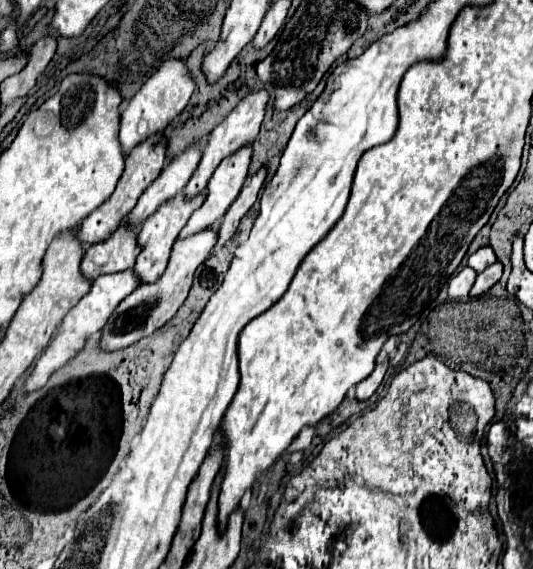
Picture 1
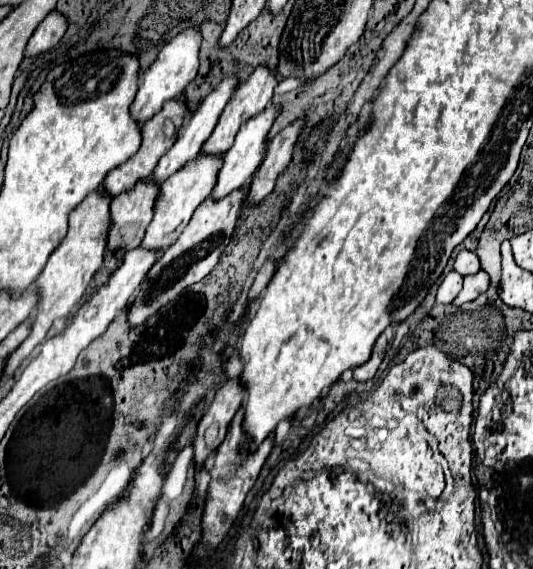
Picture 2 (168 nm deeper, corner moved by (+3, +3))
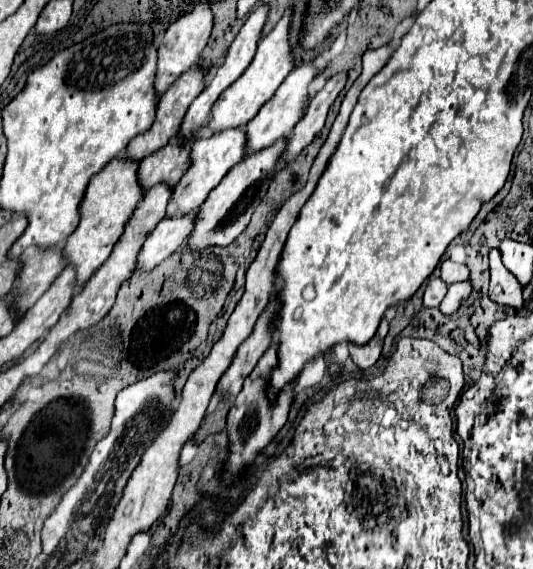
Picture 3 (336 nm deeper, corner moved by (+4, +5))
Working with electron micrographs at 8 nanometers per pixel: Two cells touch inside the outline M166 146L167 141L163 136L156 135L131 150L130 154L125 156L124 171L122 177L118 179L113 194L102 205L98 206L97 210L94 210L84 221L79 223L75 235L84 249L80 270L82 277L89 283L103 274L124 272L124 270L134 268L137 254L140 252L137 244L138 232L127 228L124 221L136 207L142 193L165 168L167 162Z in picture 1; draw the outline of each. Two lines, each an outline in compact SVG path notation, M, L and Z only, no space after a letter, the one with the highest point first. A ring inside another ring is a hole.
M156 135L136 146L128 156L125 156L124 171L122 172L122 177L118 179L118 184L113 194L102 205L98 206L97 210L94 210L84 221L79 223L79 227L77 227L76 239L84 250L92 247L92 245L108 240L113 232L120 228L125 218L136 207L136 203L142 196L142 193L146 191L146 188L154 182L154 179L165 168L165 163L167 162L165 155L166 146L167 141L165 141L163 136Z
M123 222L108 240L85 249L82 252L80 266L82 277L92 283L103 274L133 269L140 252L137 233L127 228Z

